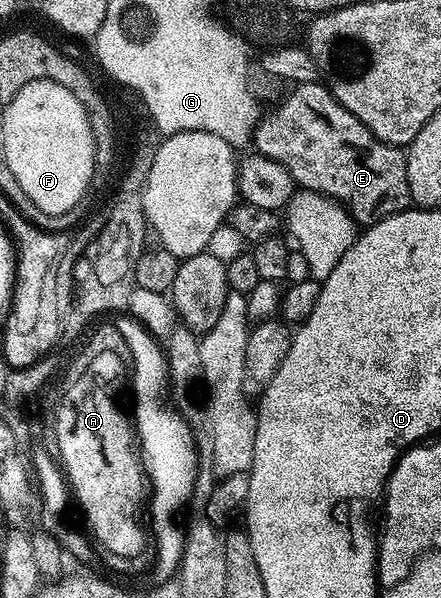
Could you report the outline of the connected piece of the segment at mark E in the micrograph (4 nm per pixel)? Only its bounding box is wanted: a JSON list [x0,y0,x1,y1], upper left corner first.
[254,83,412,226]

